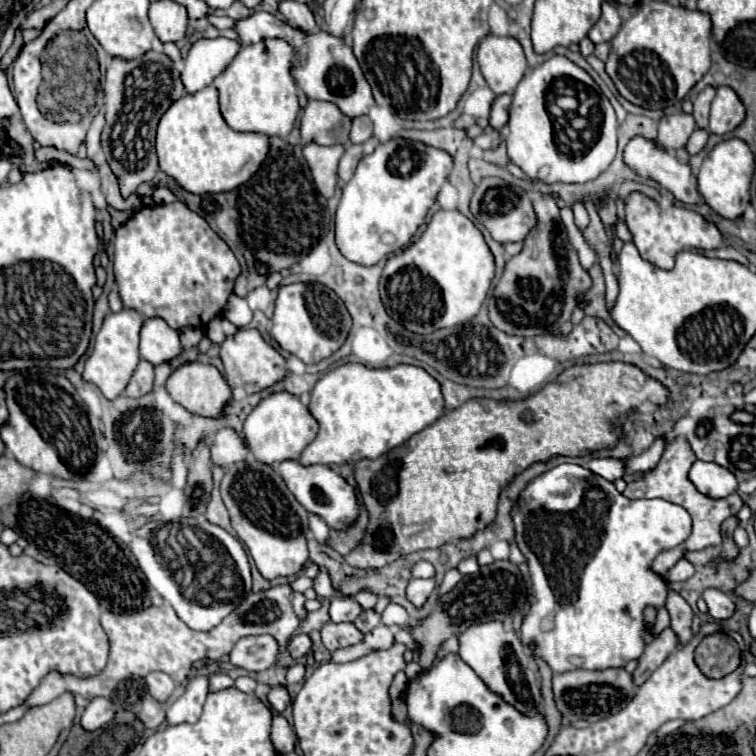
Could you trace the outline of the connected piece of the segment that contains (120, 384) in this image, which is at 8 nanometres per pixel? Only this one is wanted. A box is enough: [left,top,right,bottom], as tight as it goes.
[83,308,143,400]

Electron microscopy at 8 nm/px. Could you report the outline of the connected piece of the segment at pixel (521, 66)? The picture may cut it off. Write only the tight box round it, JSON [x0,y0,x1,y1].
[477,34,527,94]

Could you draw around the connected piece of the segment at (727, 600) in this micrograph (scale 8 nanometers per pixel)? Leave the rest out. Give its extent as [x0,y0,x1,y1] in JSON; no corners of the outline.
[703,588,735,620]

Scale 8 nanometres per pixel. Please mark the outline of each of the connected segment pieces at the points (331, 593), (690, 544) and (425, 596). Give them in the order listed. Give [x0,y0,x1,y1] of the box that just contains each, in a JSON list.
[[313,571,339,598],[623,438,743,574],[407,578,435,608]]

